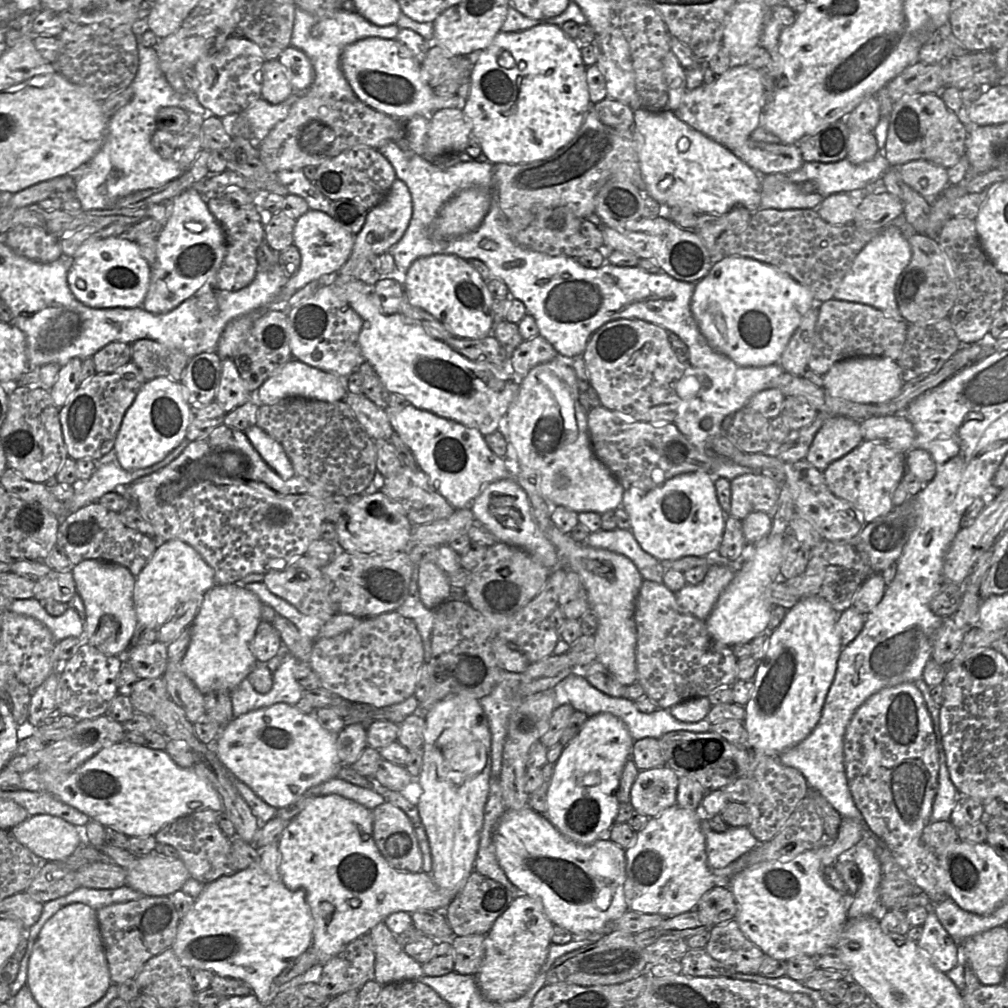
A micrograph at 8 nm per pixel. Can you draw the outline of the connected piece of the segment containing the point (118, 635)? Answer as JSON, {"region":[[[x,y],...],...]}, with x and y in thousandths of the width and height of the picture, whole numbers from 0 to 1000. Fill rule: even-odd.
{"region":[[[93,555],[71,562],[70,567],[85,603],[83,636],[103,649],[121,652],[131,641],[137,618],[132,594],[135,572],[121,561]]]}

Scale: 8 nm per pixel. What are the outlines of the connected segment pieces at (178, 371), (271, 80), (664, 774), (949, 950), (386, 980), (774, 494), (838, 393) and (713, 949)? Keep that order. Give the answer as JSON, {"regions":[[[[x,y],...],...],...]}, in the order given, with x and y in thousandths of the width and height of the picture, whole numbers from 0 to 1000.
{"regions":[[[[140,336],[130,341],[130,358],[146,378],[164,374],[178,379],[188,357],[181,348],[152,337]]],[[[277,60],[263,61],[260,66],[259,97],[268,103],[277,103],[290,92],[295,92]]],[[[662,760],[634,765],[626,782],[625,797],[645,812],[671,799],[674,770]]],[[[926,897],[919,901],[921,908],[910,937],[932,963],[939,965],[951,957],[951,938],[931,913]]],[[[382,915],[367,922],[372,942],[372,970],[377,977],[415,972],[420,966],[419,958],[404,947],[399,940],[399,930],[393,930]]],[[[754,467],[734,471],[725,476],[723,511],[738,515],[750,507],[760,508],[765,515],[774,492],[774,482]]],[[[846,354],[831,358],[816,372],[816,383],[831,395],[855,401],[875,401],[890,394],[897,378],[890,358],[879,354]]],[[[729,911],[707,919],[699,942],[709,952],[730,964],[752,966],[758,945],[734,923]]]]}

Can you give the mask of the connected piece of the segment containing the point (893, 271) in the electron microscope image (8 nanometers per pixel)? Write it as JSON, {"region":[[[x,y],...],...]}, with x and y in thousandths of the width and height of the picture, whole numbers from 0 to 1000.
{"region":[[[883,222],[875,227],[849,254],[835,281],[827,290],[827,297],[854,301],[873,308],[878,313],[896,318],[889,295],[889,280],[902,262],[905,248],[891,224]]]}

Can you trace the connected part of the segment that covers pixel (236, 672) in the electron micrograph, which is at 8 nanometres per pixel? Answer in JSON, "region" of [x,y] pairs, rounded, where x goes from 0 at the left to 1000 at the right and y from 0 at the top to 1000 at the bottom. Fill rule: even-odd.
{"region":[[[238,578],[214,579],[206,585],[188,621],[189,635],[179,659],[200,688],[211,685],[230,687],[255,660],[249,638],[259,613],[257,592]]]}

